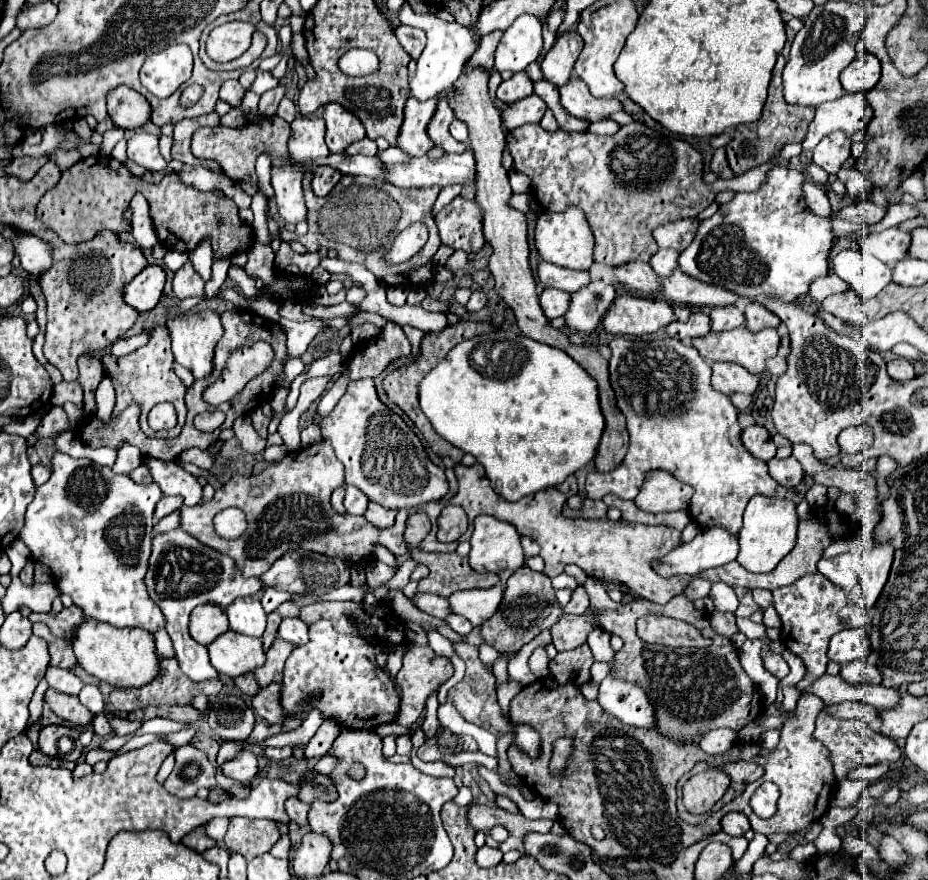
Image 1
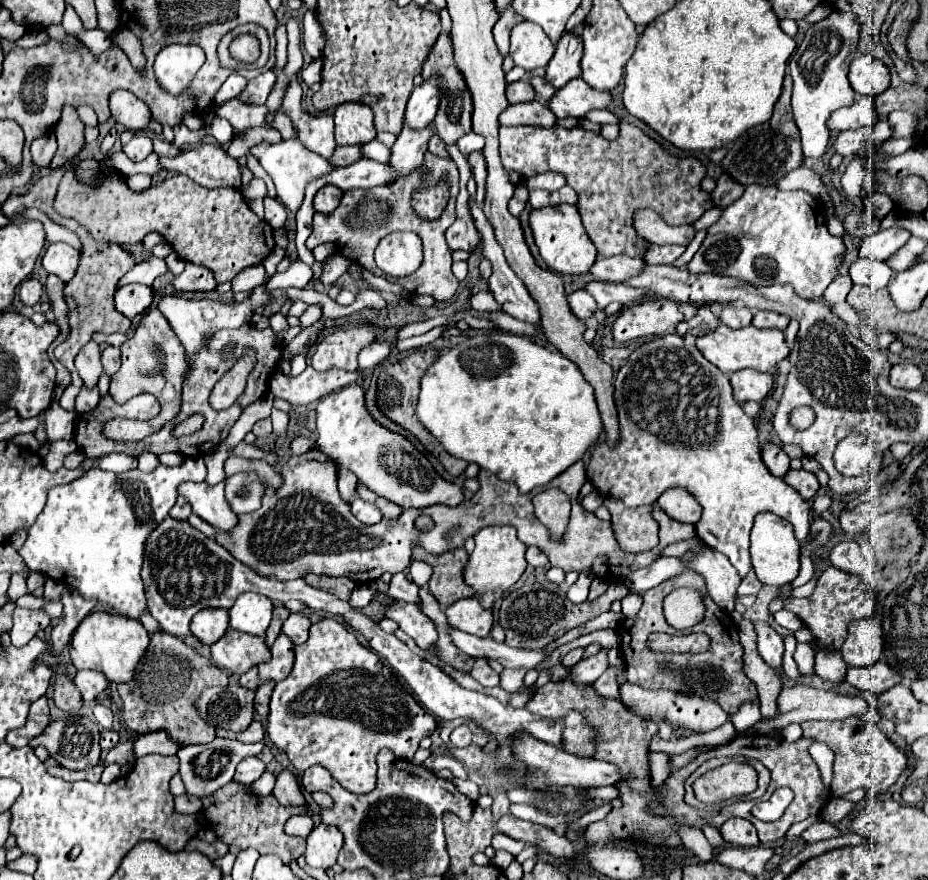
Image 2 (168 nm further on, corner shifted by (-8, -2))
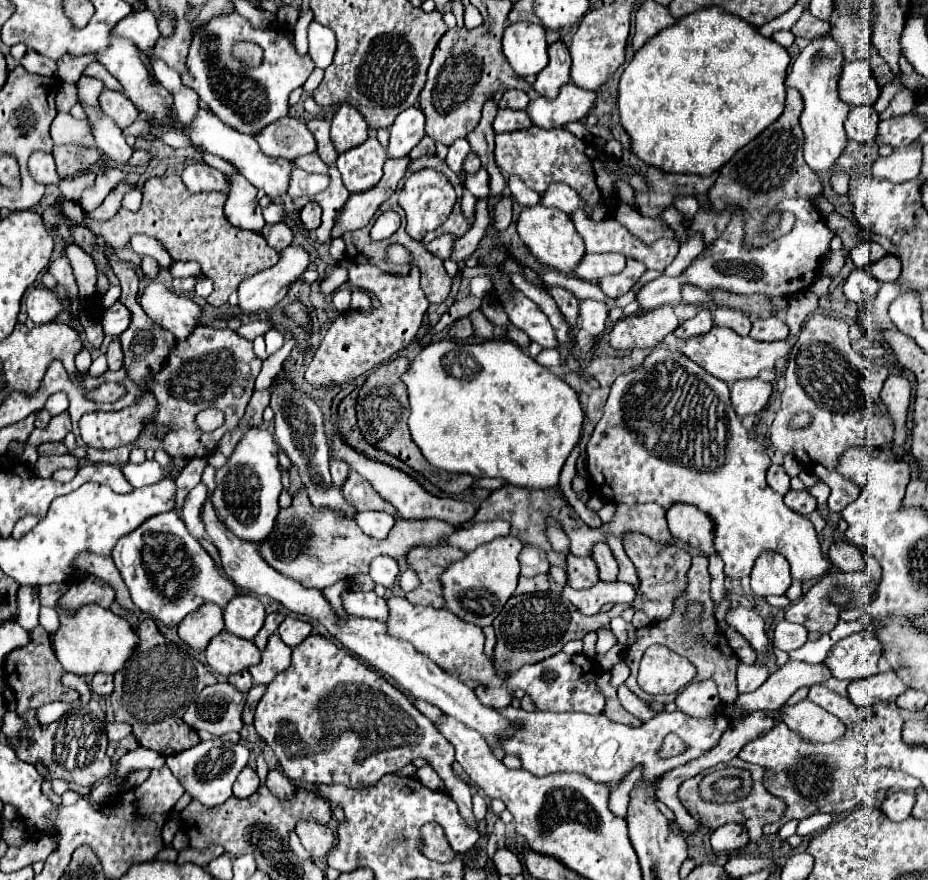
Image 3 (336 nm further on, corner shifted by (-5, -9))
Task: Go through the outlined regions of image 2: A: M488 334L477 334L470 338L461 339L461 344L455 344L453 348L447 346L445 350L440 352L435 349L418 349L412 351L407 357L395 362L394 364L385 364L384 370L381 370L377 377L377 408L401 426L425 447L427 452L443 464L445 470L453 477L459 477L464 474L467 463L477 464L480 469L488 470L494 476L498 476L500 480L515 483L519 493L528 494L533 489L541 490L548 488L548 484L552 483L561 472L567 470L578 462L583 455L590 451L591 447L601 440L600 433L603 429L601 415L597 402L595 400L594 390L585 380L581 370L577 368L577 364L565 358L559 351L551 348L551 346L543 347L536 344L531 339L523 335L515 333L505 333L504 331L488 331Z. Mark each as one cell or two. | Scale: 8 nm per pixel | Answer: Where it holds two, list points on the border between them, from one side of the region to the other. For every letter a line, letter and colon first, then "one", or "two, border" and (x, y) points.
A: two, border (439, 352), (420, 377), (414, 412), (420, 423), (445, 450), (466, 463)

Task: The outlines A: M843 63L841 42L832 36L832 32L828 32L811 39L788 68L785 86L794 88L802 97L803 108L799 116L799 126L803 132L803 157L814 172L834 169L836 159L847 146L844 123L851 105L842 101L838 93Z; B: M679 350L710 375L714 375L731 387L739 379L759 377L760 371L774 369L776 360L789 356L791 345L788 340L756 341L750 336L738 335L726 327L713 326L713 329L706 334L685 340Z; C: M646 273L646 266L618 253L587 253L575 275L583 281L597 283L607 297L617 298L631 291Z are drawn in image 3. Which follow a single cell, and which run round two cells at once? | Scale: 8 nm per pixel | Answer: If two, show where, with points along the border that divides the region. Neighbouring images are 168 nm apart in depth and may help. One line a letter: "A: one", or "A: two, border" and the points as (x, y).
A: one
B: one
C: two, border (627, 258), (625, 266), (621, 271), (615, 274), (607, 274), (596, 282)

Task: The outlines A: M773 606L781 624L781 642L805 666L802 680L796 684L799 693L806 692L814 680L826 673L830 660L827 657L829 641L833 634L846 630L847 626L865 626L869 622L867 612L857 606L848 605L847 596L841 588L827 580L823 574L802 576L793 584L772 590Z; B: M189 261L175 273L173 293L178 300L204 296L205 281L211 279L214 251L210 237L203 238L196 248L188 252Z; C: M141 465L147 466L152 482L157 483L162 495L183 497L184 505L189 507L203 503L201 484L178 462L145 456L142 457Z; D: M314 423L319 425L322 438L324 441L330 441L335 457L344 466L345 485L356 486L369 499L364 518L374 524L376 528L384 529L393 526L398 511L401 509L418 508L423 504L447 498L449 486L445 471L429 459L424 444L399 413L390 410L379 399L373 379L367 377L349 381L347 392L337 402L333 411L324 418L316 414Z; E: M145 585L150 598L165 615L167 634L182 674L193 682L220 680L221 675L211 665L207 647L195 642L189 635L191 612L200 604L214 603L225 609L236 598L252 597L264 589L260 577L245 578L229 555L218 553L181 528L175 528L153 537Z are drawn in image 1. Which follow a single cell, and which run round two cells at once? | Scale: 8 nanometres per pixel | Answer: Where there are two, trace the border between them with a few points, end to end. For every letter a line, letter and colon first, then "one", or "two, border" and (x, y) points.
A: one
B: two, border (189, 260), (192, 268), (204, 281)
C: one
D: two, border (370, 501), (378, 502), (387, 509), (395, 509), (397, 511)
E: one

